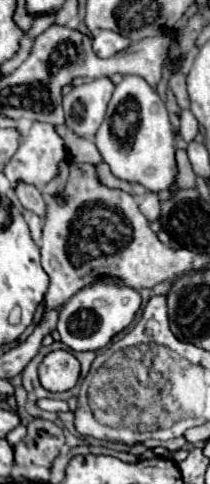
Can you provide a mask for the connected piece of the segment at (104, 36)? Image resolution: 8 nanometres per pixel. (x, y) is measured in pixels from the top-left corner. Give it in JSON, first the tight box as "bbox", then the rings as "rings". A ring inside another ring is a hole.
{"bbox":[93,31,131,57],"rings":[[[99,31],[93,37],[93,51],[99,57],[111,57],[121,49],[127,49],[131,41],[127,41],[127,37],[119,35],[119,33],[111,33],[111,31]]]}

